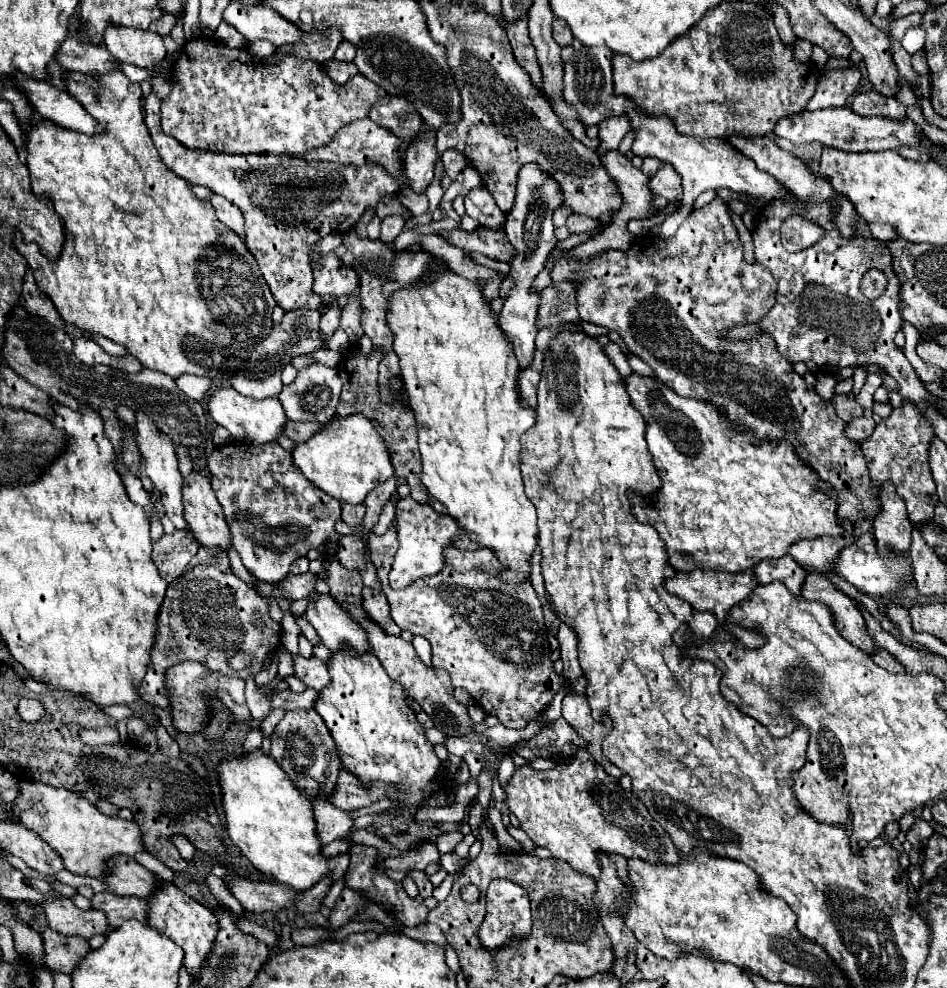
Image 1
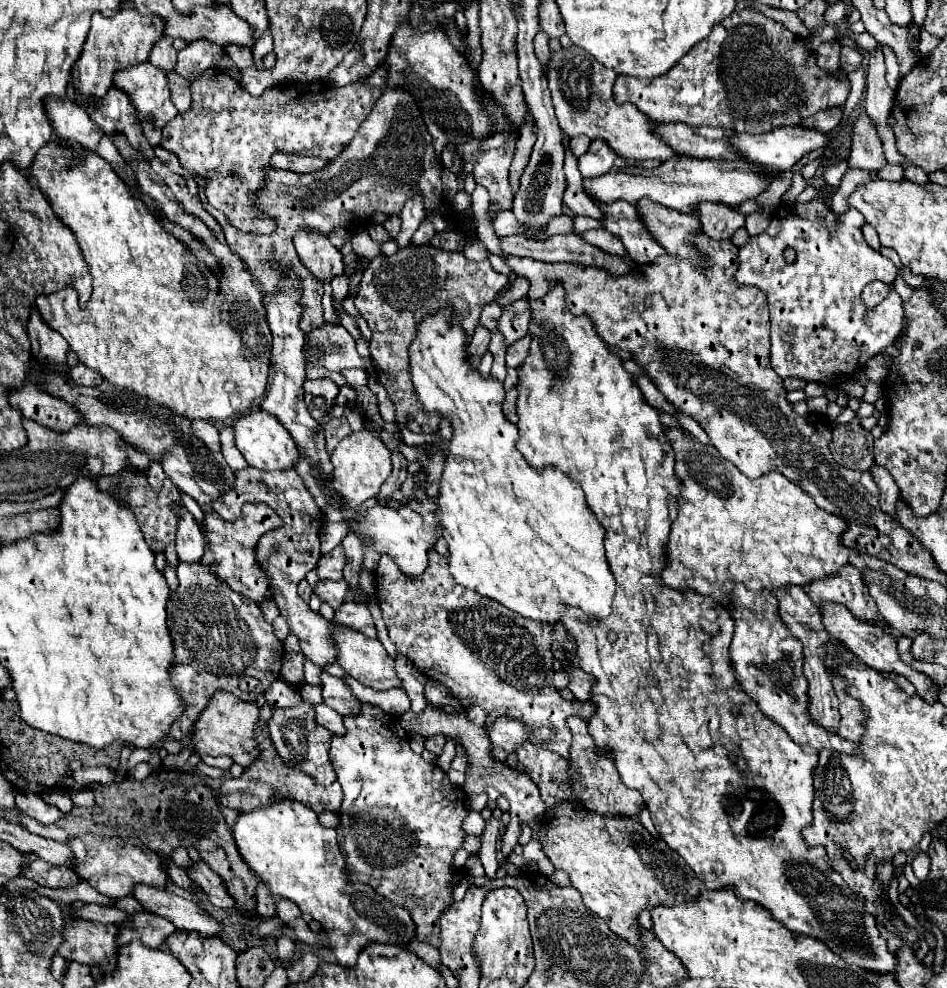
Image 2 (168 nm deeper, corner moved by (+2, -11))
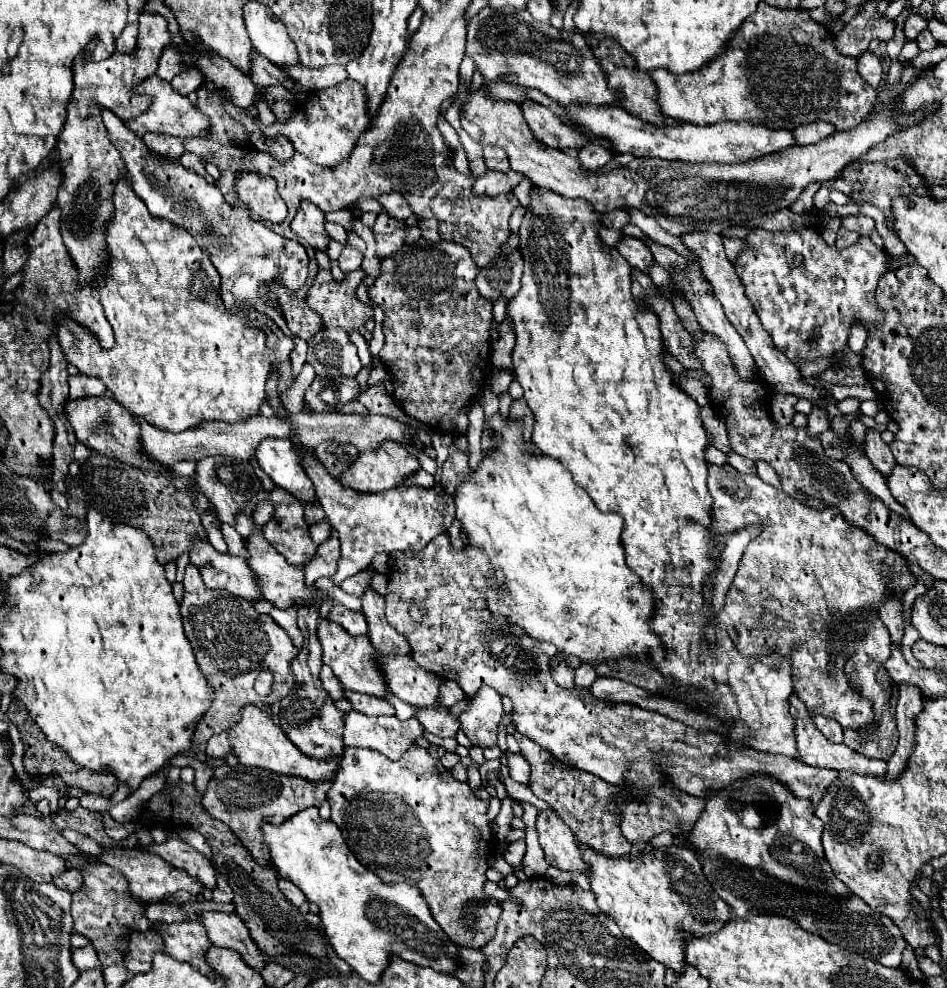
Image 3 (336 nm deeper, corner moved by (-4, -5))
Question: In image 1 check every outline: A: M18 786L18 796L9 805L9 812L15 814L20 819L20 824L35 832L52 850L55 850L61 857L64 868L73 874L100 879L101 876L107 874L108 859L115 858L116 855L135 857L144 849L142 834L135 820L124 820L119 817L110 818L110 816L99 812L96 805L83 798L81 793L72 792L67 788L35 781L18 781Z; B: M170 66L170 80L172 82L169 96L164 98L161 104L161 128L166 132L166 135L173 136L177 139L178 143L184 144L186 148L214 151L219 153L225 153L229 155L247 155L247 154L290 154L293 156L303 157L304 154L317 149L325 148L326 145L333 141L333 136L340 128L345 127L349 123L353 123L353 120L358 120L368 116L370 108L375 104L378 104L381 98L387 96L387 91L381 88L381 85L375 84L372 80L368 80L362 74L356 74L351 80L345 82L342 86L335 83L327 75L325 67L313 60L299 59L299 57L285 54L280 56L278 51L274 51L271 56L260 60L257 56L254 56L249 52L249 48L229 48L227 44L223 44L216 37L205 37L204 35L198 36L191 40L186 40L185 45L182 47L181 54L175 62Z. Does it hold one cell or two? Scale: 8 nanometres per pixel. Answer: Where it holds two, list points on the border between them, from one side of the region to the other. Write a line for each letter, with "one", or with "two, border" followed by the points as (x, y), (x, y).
A: one
B: one

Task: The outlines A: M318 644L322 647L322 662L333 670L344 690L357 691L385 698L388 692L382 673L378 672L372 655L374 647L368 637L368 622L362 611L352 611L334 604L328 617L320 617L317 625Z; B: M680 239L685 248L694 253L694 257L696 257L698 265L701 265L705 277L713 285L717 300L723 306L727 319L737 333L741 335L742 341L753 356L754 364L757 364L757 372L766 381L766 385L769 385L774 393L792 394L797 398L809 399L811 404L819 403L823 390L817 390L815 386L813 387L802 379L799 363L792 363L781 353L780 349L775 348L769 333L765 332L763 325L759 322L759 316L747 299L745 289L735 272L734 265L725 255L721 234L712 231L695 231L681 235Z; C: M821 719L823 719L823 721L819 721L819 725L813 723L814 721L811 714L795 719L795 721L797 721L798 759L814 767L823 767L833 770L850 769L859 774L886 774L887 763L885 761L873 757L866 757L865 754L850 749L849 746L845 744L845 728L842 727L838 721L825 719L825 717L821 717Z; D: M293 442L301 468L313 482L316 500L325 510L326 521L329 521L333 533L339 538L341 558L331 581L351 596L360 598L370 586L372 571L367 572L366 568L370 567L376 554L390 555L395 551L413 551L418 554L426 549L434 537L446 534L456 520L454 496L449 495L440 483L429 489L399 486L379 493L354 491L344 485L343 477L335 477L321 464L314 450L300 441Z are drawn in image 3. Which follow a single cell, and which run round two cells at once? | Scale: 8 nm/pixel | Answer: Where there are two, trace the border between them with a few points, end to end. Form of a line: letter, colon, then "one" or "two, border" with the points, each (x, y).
A: two, border (327, 618), (339, 624), (351, 635), (367, 636)
B: one
C: two, border (817, 725), (829, 740), (843, 742)
D: two, border (365, 570), (361, 569), (348, 576), (340, 585)

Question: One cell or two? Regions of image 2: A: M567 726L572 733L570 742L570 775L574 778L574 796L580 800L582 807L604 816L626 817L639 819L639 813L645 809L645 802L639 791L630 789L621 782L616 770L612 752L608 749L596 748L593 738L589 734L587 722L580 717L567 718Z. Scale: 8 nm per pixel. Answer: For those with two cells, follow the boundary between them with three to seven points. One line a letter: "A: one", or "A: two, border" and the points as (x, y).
A: one

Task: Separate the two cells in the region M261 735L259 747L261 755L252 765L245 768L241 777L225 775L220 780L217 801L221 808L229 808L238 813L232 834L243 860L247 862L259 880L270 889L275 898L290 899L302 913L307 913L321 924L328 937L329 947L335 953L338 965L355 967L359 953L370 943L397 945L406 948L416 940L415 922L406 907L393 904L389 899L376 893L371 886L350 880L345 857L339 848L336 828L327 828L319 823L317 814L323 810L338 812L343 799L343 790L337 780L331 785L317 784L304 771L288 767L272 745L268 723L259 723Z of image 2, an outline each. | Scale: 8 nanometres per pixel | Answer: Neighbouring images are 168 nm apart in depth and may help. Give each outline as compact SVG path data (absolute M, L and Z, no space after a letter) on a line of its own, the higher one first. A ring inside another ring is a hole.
M259 723L261 735L259 737L259 747L261 755L252 765L245 768L241 777L232 777L225 775L220 780L219 796L217 801L221 808L229 808L238 814L254 811L265 804L271 803L278 798L291 799L304 803L304 806L311 807L315 813L321 813L323 810L338 812L343 799L343 790L337 780L331 785L322 786L317 784L310 775L304 771L288 767L272 745L268 731L268 723Z
M278 798L254 811L238 814L232 834L243 860L256 877L270 889L272 896L290 899L303 914L307 913L321 924L338 965L355 967L359 953L370 943L406 948L411 941L416 940L416 926L409 911L406 907L393 904L386 897L379 895L371 886L350 880L345 857L339 848L336 828L321 825L317 814L311 807L304 806L304 803Z

